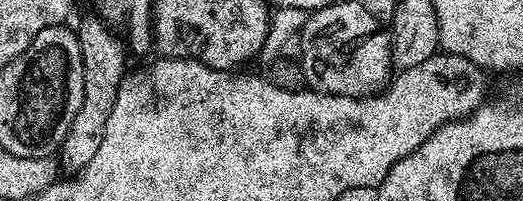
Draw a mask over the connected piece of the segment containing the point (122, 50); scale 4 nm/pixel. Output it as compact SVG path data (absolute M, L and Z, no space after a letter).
M88 16L83 18L81 26L76 26L75 29L83 63L83 103L79 103L79 111L75 111L75 119L71 119L71 127L61 140L59 150L60 168L70 169L70 174L73 175L80 173L83 167L87 167L87 163L91 163L91 159L95 159L95 151L99 151L99 143L107 127L111 107L115 107L115 95L119 91L121 80L127 75L126 42L120 36L117 38L113 34L116 32L107 27L106 22L99 16Z

